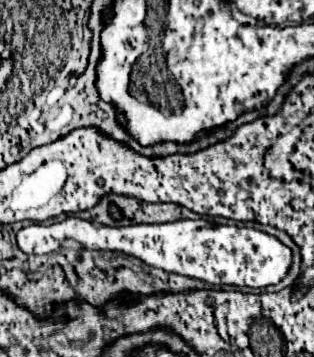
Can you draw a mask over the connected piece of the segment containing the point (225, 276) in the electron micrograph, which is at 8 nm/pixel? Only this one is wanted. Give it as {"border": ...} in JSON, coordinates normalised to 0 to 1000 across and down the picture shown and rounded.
{"border":[[[217,605],[159,633],[102,627],[70,639],[57,689],[83,711],[159,711],[197,689],[204,672],[242,672],[280,700],[376,706],[452,728],[471,745],[516,751],[522,762],[580,768],[605,779],[650,784],[662,796],[739,796],[841,807],[885,796],[924,739],[930,706],[885,667],[841,655],[809,639],[764,633],[701,633],[662,616],[561,616],[535,627],[427,627],[427,633],[306,633],[280,616]]]}

